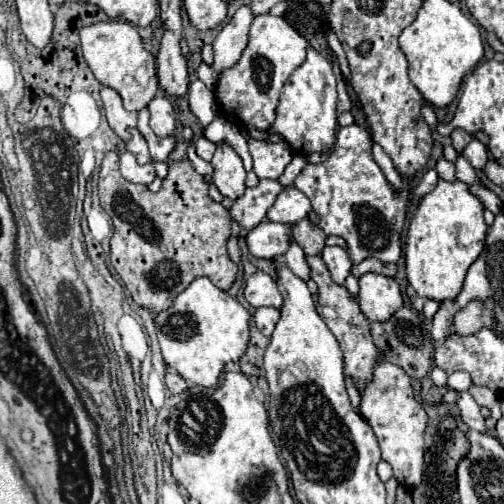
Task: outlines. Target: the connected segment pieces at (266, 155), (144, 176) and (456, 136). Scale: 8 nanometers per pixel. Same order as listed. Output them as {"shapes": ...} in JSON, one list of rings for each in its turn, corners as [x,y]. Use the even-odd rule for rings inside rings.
{"shapes":[[[[249,138],[249,152],[253,156],[253,170],[261,180],[277,180],[293,158],[293,150],[287,142],[273,144]]],[[[131,152],[121,154],[121,174],[125,180],[135,182],[135,184],[151,184],[155,180],[155,170],[153,164],[137,164],[135,156]]],[[[455,128],[455,130],[451,132],[451,140],[453,140],[455,150],[457,150],[457,152],[461,152],[461,150],[463,150],[471,140],[473,140],[473,136],[471,136],[469,132],[461,130],[461,128]]]]}

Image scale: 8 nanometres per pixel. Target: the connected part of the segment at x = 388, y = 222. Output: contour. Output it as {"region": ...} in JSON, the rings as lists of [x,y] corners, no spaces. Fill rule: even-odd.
{"region":[[[351,124],[337,130],[329,158],[319,166],[307,164],[295,178],[293,186],[311,200],[313,210],[319,214],[319,228],[327,236],[333,234],[345,240],[347,254],[353,264],[359,264],[369,256],[389,264],[401,258],[401,232],[409,204],[419,202],[419,198],[431,192],[437,180],[435,170],[423,170],[421,180],[413,190],[403,188],[403,192],[397,192],[371,156],[369,132],[357,124]]]}

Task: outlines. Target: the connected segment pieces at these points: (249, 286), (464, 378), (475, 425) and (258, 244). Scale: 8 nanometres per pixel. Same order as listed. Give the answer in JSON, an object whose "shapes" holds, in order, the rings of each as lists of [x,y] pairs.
{"shapes":[[[[259,270],[247,278],[245,300],[253,308],[261,308],[261,306],[279,308],[279,304],[283,304],[283,298],[279,296],[279,290],[277,290],[275,280],[269,274],[259,272]]],[[[455,372],[449,376],[449,382],[447,382],[447,386],[453,390],[469,390],[471,384],[473,384],[473,380],[467,372]]],[[[457,392],[455,406],[457,406],[457,412],[459,412],[461,420],[469,428],[473,428],[477,432],[487,432],[485,430],[485,418],[479,412],[479,404],[473,400],[473,396],[469,392]]],[[[263,220],[259,226],[247,232],[247,248],[255,258],[275,258],[287,252],[287,236],[291,236],[291,226]]]]}

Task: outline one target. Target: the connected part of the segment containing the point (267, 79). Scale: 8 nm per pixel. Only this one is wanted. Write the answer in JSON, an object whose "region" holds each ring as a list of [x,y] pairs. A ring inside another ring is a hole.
{"region":[[[255,16],[251,22],[247,48],[235,66],[219,74],[215,86],[215,100],[219,110],[223,106],[223,116],[235,124],[255,126],[257,130],[267,132],[275,122],[275,108],[279,104],[281,88],[287,78],[305,62],[307,46],[307,40],[299,36],[297,30],[281,16]]]}

